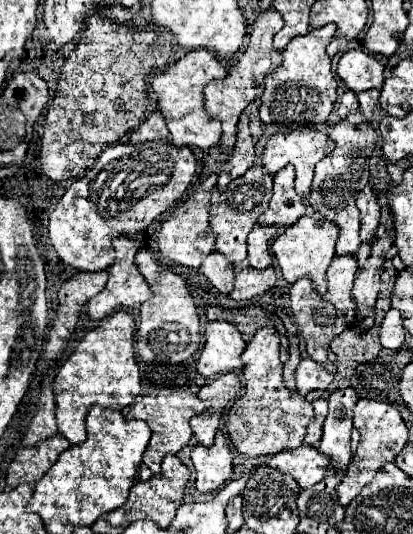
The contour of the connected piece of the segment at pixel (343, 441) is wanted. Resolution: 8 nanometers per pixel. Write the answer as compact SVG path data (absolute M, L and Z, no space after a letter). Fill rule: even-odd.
M354 388L334 390L328 398L330 412L324 422L324 434L318 450L330 456L336 472L344 472L350 462L350 434L352 434L352 408L358 402Z

